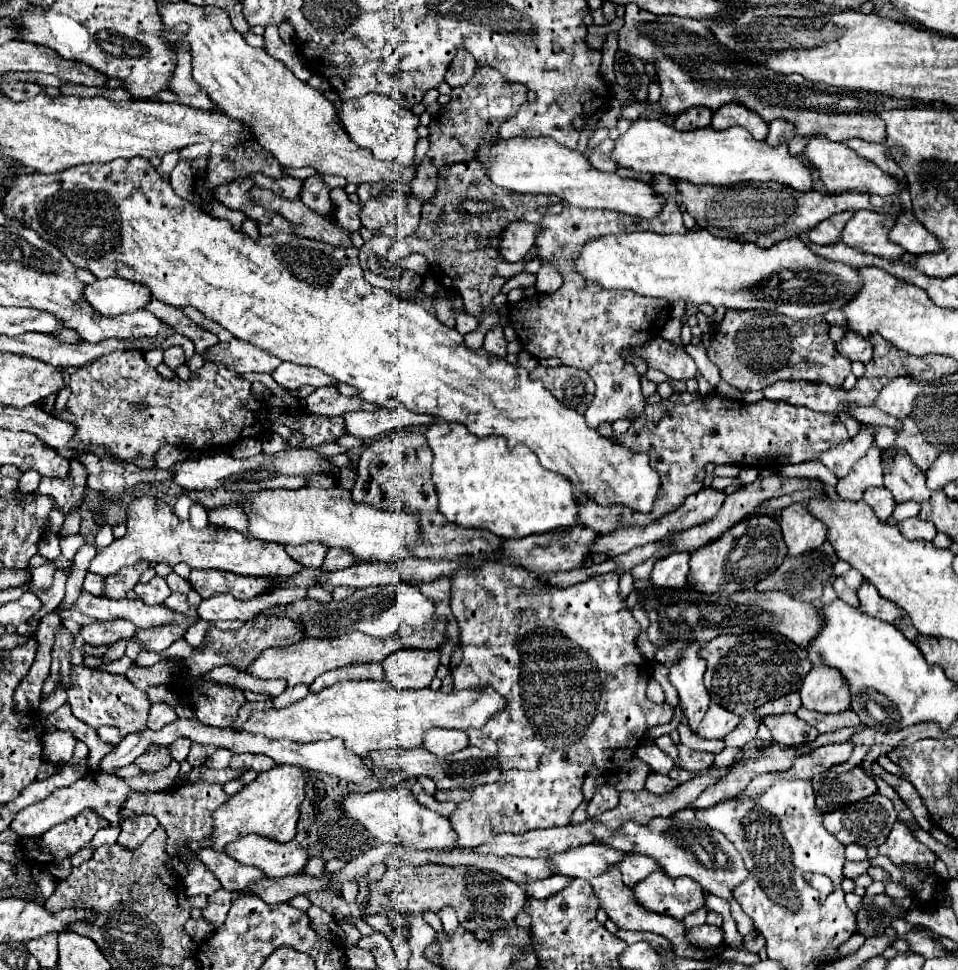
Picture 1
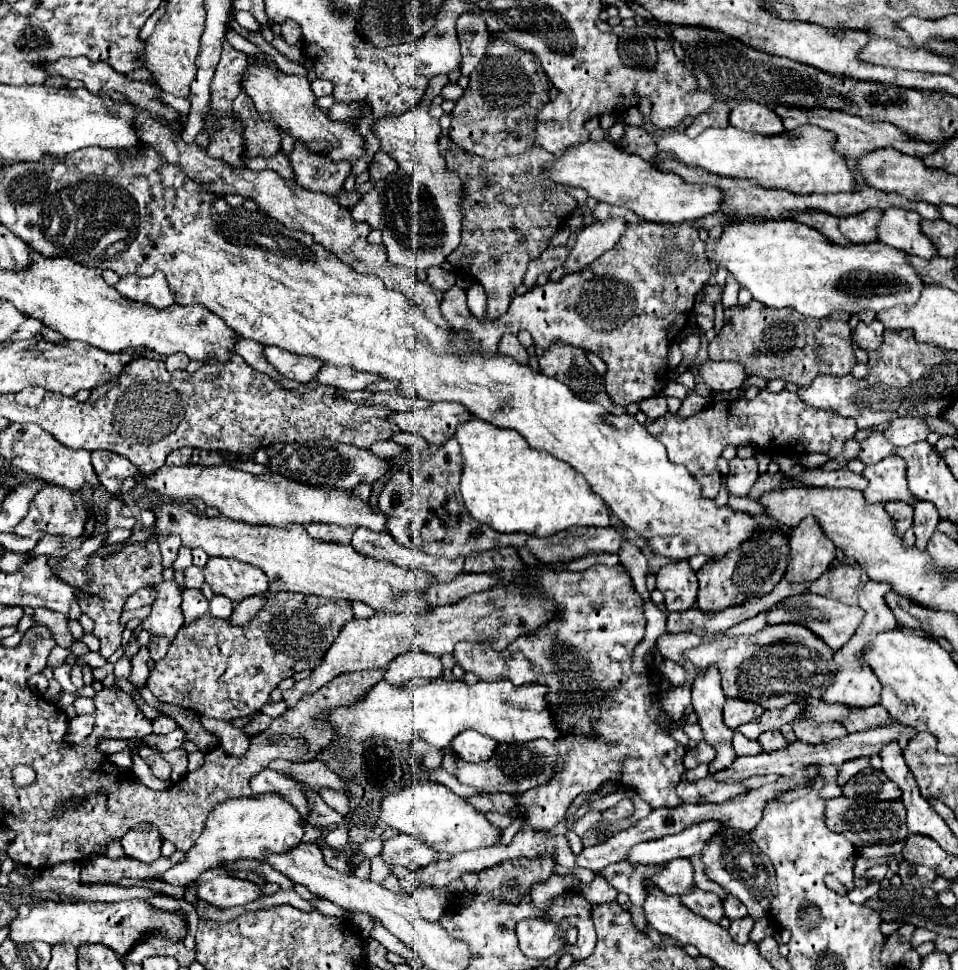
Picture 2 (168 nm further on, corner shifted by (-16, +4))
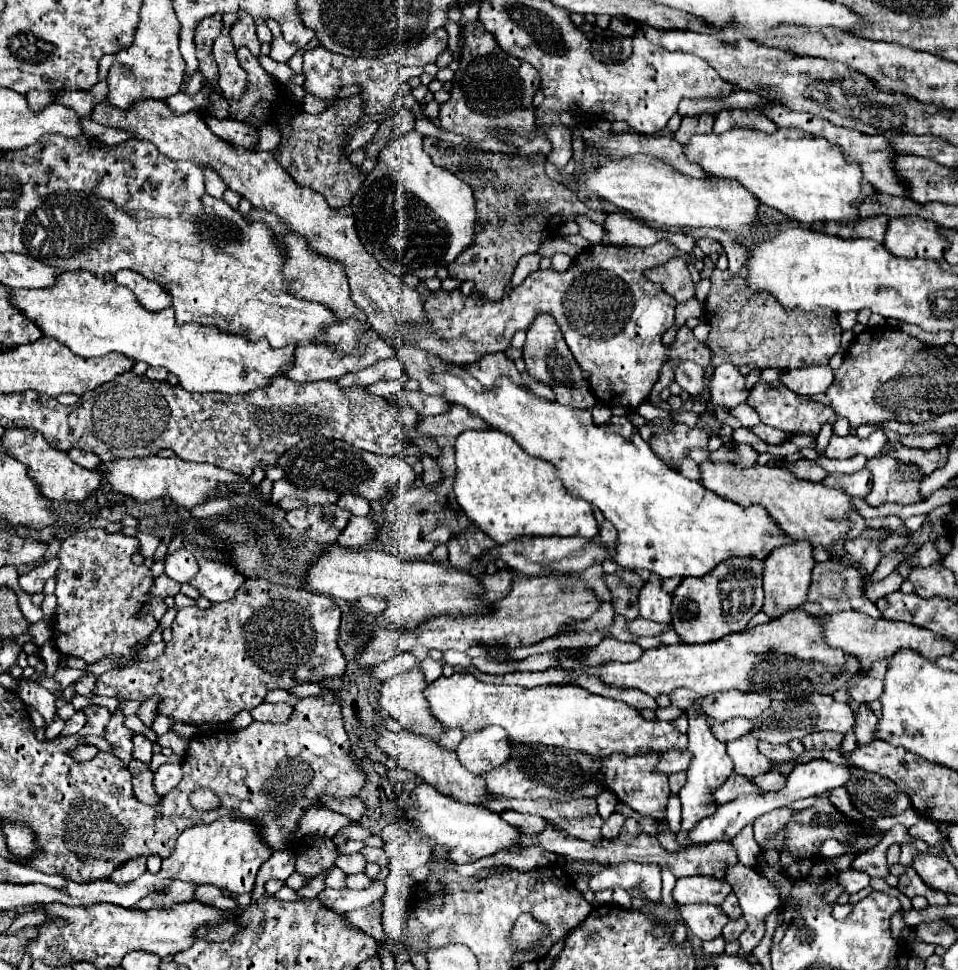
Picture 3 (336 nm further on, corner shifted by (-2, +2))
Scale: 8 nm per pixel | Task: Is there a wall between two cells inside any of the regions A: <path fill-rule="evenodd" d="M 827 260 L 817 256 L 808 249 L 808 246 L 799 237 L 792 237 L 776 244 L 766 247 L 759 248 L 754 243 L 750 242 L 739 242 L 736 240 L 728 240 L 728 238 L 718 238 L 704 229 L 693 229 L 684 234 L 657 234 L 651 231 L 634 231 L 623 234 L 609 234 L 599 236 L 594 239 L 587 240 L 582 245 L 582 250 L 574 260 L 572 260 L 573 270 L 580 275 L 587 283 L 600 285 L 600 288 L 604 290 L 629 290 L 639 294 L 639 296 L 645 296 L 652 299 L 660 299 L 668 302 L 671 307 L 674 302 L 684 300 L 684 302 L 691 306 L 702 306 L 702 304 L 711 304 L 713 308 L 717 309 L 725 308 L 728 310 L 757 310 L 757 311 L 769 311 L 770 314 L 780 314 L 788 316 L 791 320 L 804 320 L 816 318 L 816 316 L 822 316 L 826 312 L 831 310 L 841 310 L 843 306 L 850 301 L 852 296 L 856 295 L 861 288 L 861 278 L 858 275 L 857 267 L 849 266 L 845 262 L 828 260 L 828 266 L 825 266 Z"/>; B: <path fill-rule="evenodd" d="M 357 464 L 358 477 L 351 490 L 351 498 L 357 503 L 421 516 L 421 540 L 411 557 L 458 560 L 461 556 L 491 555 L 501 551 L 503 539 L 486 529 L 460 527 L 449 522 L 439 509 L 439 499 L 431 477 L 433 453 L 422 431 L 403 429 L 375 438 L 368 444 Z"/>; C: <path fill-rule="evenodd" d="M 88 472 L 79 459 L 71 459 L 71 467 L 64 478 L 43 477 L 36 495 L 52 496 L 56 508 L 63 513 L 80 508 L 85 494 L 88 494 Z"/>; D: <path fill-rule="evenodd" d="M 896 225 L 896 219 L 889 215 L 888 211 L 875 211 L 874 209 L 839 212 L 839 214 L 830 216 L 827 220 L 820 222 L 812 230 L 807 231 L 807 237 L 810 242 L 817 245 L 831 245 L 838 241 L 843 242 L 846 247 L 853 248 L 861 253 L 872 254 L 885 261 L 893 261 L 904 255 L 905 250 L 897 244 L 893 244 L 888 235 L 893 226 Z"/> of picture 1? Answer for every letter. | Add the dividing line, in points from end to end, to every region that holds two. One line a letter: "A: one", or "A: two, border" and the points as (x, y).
A: one
B: one
C: one
D: two, border (853, 213), (843, 225), (839, 233), (839, 240)

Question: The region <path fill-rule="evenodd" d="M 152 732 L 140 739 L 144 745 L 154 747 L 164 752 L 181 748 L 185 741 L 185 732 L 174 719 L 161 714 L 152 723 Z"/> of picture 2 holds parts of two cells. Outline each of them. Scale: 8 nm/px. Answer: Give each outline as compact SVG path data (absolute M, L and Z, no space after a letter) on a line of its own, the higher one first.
M161 714L160 718L157 718L156 721L152 723L152 735L166 735L170 734L173 730L179 727L179 724L174 721L174 719Z
M180 727L170 732L170 734L158 736L150 733L150 735L143 736L142 739L140 739L140 742L144 745L154 747L155 749L159 749L164 752L181 748L184 741L185 732Z

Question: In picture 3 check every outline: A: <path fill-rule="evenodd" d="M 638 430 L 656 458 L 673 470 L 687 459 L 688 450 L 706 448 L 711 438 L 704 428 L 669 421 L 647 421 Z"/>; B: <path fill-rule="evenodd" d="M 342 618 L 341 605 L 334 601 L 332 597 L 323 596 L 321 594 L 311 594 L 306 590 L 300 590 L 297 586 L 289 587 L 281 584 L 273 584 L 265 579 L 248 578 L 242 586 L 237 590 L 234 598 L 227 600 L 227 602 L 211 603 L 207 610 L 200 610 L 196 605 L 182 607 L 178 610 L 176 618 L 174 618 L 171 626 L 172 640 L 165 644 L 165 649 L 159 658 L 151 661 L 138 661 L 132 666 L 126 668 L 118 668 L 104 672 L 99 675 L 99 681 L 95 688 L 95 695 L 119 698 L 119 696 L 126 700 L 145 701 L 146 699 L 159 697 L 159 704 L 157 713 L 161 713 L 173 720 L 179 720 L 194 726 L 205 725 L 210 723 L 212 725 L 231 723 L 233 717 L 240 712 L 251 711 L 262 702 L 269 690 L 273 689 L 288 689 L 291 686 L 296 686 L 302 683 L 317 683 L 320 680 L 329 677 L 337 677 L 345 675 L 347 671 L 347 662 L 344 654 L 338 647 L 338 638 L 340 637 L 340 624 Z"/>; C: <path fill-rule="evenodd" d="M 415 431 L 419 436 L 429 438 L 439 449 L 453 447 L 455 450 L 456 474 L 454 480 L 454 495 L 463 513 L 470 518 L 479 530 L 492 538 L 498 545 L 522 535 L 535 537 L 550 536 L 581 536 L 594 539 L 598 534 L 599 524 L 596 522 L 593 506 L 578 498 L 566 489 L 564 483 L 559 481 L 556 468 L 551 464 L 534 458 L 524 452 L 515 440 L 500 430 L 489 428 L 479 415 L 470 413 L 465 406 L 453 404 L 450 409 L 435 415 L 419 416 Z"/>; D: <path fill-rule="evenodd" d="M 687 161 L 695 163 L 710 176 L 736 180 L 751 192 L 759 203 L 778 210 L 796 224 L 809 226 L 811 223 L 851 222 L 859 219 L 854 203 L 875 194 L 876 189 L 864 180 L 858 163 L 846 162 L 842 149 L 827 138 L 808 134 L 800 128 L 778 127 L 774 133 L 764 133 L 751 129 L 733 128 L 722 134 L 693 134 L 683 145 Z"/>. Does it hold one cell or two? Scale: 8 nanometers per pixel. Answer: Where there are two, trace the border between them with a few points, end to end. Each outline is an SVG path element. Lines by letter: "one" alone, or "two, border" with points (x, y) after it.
A: one
B: one
C: two, border (488, 428), (466, 429), (455, 439), (453, 447)
D: one

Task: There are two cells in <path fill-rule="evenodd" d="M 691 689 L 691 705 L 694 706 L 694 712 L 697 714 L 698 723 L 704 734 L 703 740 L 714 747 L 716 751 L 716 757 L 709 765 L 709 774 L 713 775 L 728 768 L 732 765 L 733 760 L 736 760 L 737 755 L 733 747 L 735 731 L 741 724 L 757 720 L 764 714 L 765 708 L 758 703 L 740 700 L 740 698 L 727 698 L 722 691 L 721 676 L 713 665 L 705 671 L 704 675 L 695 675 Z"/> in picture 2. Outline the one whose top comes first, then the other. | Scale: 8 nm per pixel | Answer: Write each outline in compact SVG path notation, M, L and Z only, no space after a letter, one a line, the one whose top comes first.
M712 665L711 668L705 671L704 675L695 675L695 680L691 686L691 705L694 706L694 712L697 714L698 723L701 726L704 741L715 748L716 757L709 765L709 774L722 771L732 765L733 760L736 760L736 751L733 747L733 737L735 730L728 728L724 722L723 707L726 701L726 695L722 691L721 676L718 669Z
M726 697L723 707L724 722L728 728L737 731L741 724L757 720L764 714L764 711L765 708L758 703Z

